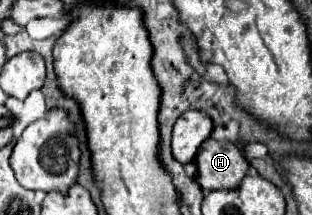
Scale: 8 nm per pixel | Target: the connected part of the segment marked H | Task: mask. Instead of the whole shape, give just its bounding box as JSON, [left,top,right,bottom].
[196,138,250,190]

